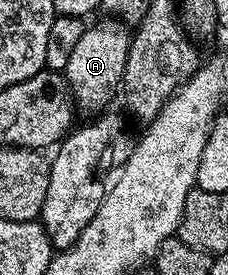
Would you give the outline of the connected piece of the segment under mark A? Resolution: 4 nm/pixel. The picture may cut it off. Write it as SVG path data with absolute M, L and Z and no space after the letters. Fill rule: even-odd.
M118 21L103 22L107 23L99 23L96 27L88 26L73 52L73 57L69 57L69 65L65 72L65 78L71 84L71 97L80 112L106 112L110 108L107 106L114 101L115 95L117 99L121 91L132 36L128 28Z

